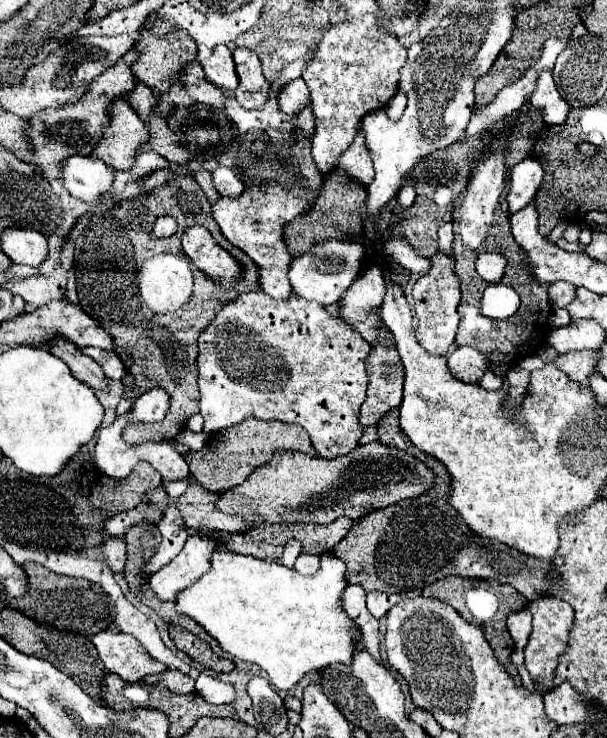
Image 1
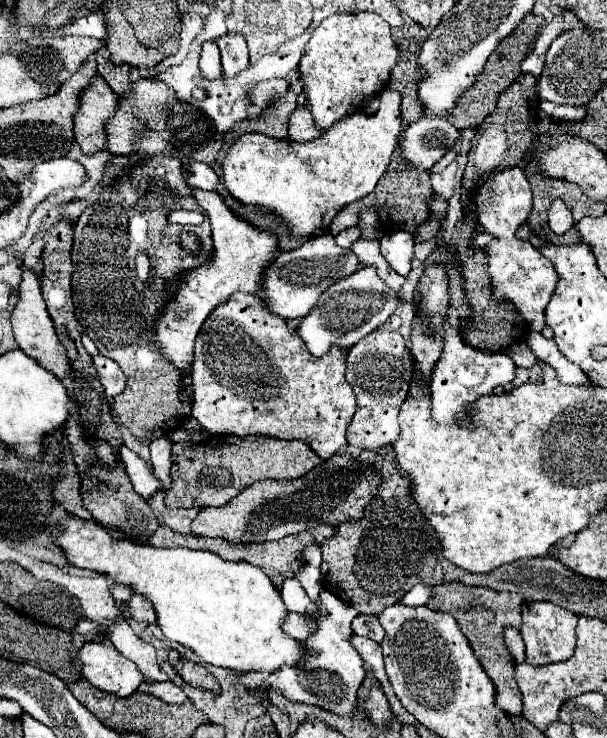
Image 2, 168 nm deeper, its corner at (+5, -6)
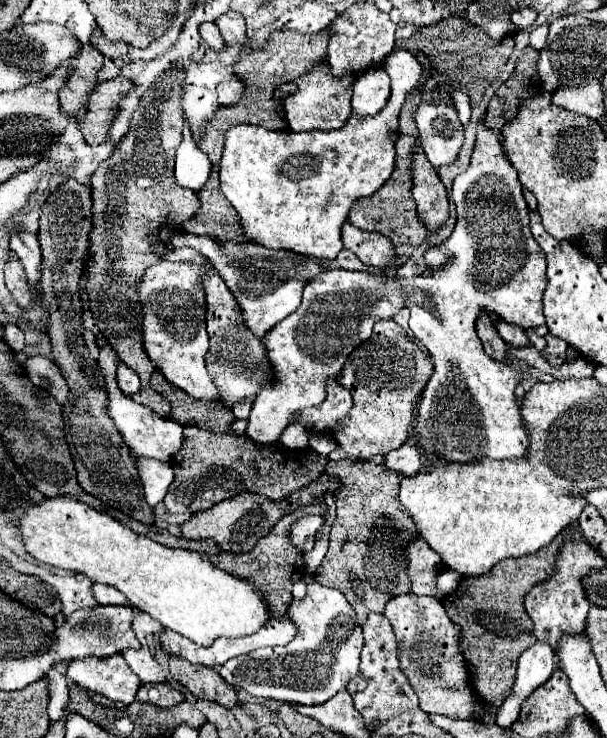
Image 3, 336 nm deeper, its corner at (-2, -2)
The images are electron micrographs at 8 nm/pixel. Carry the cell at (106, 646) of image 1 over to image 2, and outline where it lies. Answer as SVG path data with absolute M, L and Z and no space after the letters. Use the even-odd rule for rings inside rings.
M111 642L85 644L77 658L81 662L81 678L103 692L127 698L145 682L135 664L115 652Z

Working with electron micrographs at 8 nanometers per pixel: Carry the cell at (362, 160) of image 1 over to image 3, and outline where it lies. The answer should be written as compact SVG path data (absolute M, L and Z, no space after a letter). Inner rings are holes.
M394 50L386 64L382 66L392 78L392 96L388 104L376 116L350 116L346 124L338 130L312 130L312 132L292 132L292 130L266 130L260 126L238 124L226 132L226 146L220 162L220 188L222 194L236 208L244 232L266 248L282 248L298 254L314 256L322 262L332 262L342 250L342 224L348 218L352 204L376 192L394 170L396 150L394 142L398 138L398 114L406 94L416 86L420 78L418 60L404 50Z

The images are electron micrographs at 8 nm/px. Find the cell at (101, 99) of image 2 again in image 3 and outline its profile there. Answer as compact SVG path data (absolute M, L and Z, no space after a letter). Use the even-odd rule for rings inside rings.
M82 46L82 52L78 52L74 60L74 72L70 74L70 80L66 88L62 90L62 108L72 118L82 120L88 112L88 100L94 88L98 86L98 72L104 66L104 58L96 48Z

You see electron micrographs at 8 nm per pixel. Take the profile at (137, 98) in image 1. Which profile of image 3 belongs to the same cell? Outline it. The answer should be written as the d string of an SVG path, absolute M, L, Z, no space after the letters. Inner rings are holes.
M96 28L96 34L94 34L94 38L90 42L108 60L116 60L116 58L128 56L128 44L124 44L124 42L110 42L108 38L104 38L104 34L98 28Z

